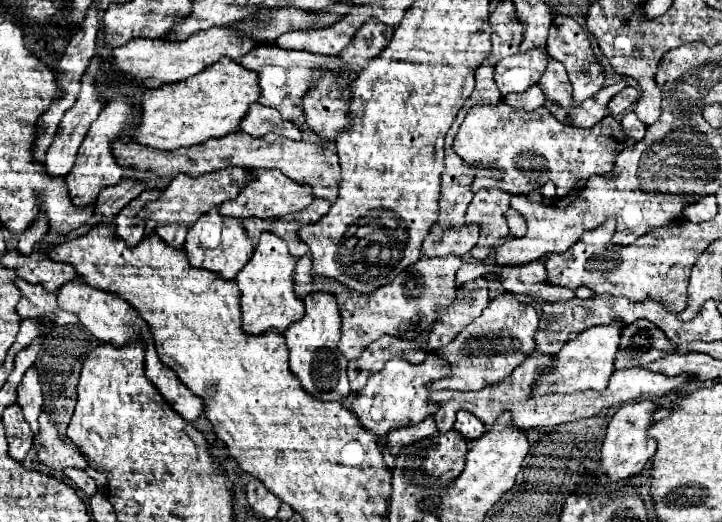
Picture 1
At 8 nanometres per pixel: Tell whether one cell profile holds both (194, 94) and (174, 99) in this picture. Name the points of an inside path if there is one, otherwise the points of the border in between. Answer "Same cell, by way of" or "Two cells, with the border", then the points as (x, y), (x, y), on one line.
Same cell, by way of (184, 93)

